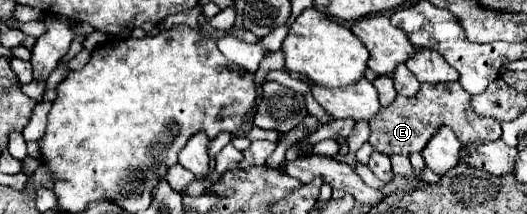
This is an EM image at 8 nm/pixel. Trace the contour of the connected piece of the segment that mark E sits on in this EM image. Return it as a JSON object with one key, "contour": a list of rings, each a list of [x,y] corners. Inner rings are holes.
{"contour":[[[438,83],[438,85],[422,85],[418,95],[414,97],[398,95],[388,107],[382,109],[382,115],[378,115],[374,123],[370,123],[372,135],[368,143],[372,143],[376,151],[384,155],[394,153],[410,155],[414,151],[422,151],[440,125],[452,127],[464,145],[482,145],[498,141],[502,135],[500,123],[496,119],[474,115],[470,107],[470,95],[462,91],[460,83]]]}

